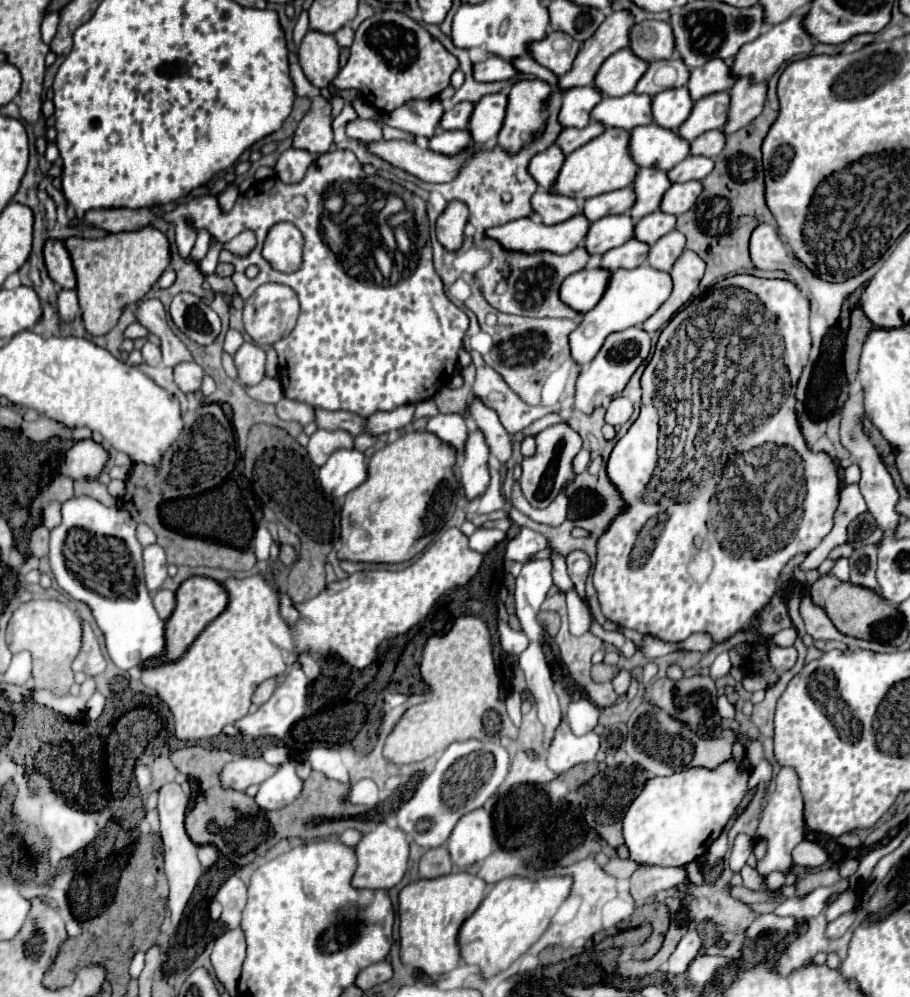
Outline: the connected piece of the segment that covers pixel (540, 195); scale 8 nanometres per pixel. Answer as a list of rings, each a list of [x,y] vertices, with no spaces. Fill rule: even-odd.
[[[536,192],[532,196],[532,208],[540,214],[544,224],[560,224],[580,214],[580,206],[574,198],[552,194],[552,192]]]

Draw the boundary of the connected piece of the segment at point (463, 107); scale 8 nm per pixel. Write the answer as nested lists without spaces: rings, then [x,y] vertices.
[[[468,102],[456,104],[452,110],[444,112],[444,116],[440,118],[440,128],[442,130],[466,130],[472,108],[474,104],[468,104]]]

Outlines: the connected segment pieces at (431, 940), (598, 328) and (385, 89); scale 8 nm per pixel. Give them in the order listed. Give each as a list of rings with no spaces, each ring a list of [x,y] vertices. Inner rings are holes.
[[[456,872],[448,876],[438,876],[436,880],[418,880],[406,884],[398,894],[398,914],[400,914],[400,958],[404,964],[426,972],[428,976],[440,976],[454,970],[460,964],[458,954],[458,930],[462,922],[478,908],[486,894],[486,882],[468,872]]]
[[[638,266],[634,270],[614,270],[610,274],[608,288],[602,300],[582,316],[582,322],[578,324],[578,328],[568,336],[572,360],[576,360],[576,364],[580,366],[588,364],[596,356],[596,352],[600,350],[608,334],[620,332],[632,326],[640,326],[666,302],[670,292],[672,292],[672,280],[668,272],[654,270],[650,266]]]
[[[386,10],[370,16],[356,30],[350,58],[334,78],[338,90],[360,90],[364,100],[380,112],[392,112],[414,98],[436,98],[448,84],[458,60],[434,40],[416,20],[402,12]]]

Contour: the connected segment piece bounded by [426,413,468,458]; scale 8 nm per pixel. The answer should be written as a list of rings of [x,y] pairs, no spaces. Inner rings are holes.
[[[439,413],[429,419],[426,428],[440,438],[440,442],[456,448],[458,458],[464,456],[464,440],[468,440],[468,428],[462,416]]]

